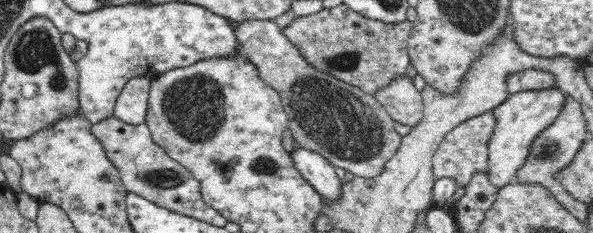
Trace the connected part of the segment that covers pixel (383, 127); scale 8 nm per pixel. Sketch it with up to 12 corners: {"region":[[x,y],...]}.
{"region":[[274,20],[230,21],[302,148],[358,177],[403,136],[372,94],[310,66]]}

